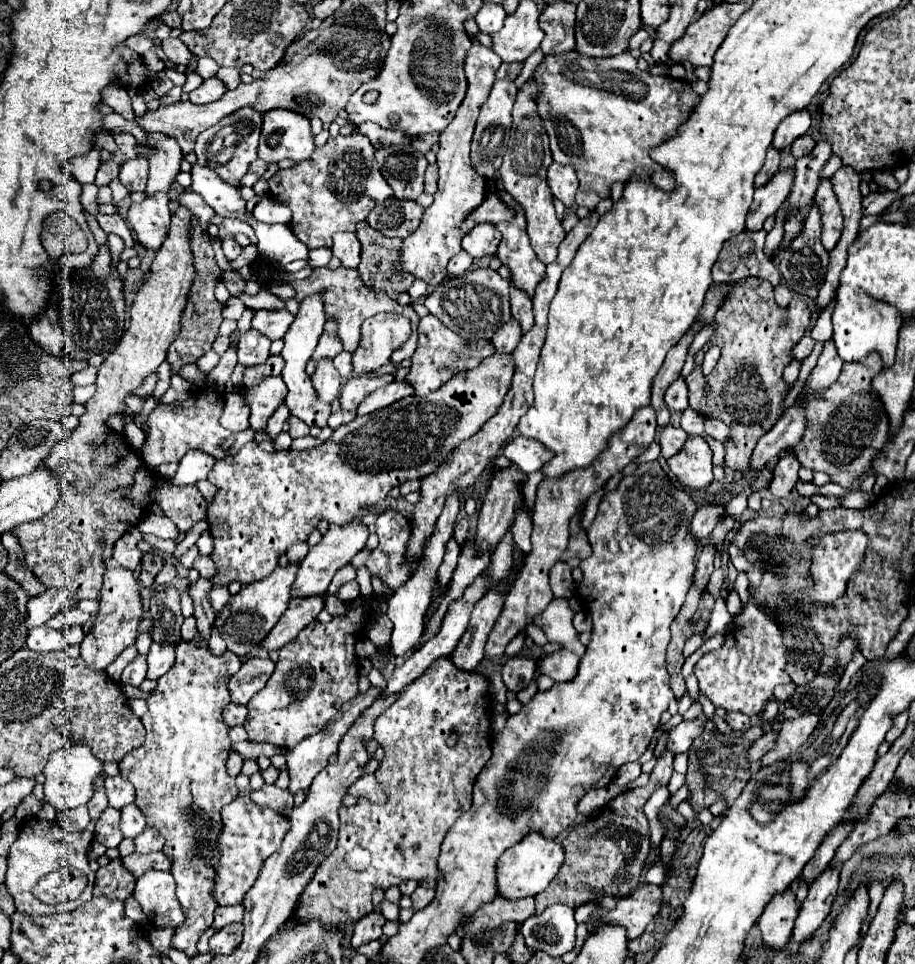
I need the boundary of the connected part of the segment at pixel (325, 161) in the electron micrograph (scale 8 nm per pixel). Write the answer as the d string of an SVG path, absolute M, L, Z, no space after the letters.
M357 130L349 136L329 138L313 156L293 168L279 170L269 180L269 196L291 208L291 232L309 248L331 248L331 238L339 230L355 232L355 224L365 220L379 202L393 196L391 186L377 168L375 148Z

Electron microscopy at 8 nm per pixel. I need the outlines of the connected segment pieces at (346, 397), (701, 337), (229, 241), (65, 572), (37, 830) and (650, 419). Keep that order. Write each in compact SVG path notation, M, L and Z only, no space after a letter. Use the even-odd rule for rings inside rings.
M395 372L383 374L383 376L353 376L347 378L341 386L339 402L343 410L355 410L365 396L369 396L373 390L387 386L389 382L395 380Z
M711 324L711 326L705 326L705 328L693 338L693 342L691 342L691 346L689 346L689 356L693 356L697 350L701 350L703 344L705 344L711 336L713 336L713 324Z
M223 238L223 240L221 240L221 250L223 250L223 254L227 256L227 260L229 260L229 258L235 260L235 258L241 254L241 246L239 246L233 238Z
M181 206L171 218L169 234L151 264L153 278L149 278L149 286L141 286L136 293L129 330L99 366L97 392L85 402L87 412L81 416L81 424L67 440L57 442L43 462L43 466L67 480L61 500L45 518L13 528L31 572L47 588L65 588L77 600L99 598L105 560L111 558L115 540L129 530L129 524L139 524L155 500L181 532L191 530L205 518L205 500L197 486L161 486L161 478L147 470L141 456L127 446L125 436L105 424L109 416L125 406L125 398L133 394L143 378L157 372L169 342L177 336L185 294L189 292L189 282L193 282L193 254L189 254L191 216L191 210ZM93 442L99 442L99 446L93 446Z
M103 778L97 780L97 790L95 790L91 802L87 804L87 808L89 808L91 822L89 822L89 828L79 832L79 834L65 832L59 824L53 824L53 822L47 822L47 820L41 820L41 818L31 818L31 820L21 824L21 832L19 832L17 840L11 844L11 850L9 850L9 870L7 870L7 880L5 880L9 894L15 898L17 910L21 910L25 914L33 914L33 916L51 914L51 912L69 912L69 910L75 910L77 906L85 904L93 896L91 894L93 878L89 880L87 890L75 902L63 902L63 904L57 904L57 906L49 906L49 904L43 904L41 900L37 900L31 892L33 886L39 882L39 878L57 870L59 866L73 866L73 868L79 868L83 872L91 872L89 870L89 860L87 860L87 846L93 838L91 826L95 826L99 814L107 808L107 794L105 794L105 788L103 788Z
M643 406L641 410L637 410L637 414L633 414L633 418L629 420L629 424L625 424L623 430L619 430L617 434L613 434L607 442L607 448L597 456L597 460L593 460L591 466L581 468L581 470L571 470L569 474L563 474L555 480L543 480L537 486L537 498L535 498L535 506L533 506L533 534L531 534L531 542L533 542L533 550L531 554L525 558L525 564L521 568L521 572L517 574L509 596L505 600L505 606L497 618L497 626L493 628L493 634L489 634L489 640L485 644L485 656L489 660L497 660L503 656L507 644L527 626L533 622L533 618L549 604L549 598L553 598L551 588L549 588L549 568L559 560L559 556L565 552L567 540L569 540L569 520L573 514L579 512L579 506L587 502L587 498L601 486L605 486L605 482L621 472L637 454L641 454L655 438L655 430L657 430L657 422L655 422L655 410L651 406Z

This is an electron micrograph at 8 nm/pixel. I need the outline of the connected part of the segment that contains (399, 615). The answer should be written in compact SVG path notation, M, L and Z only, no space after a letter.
M451 492L447 496L447 500L445 500L445 508L443 508L443 512L441 512L441 516L437 520L433 538L429 538L429 546L425 546L425 558L421 560L421 566L417 566L415 574L399 590L395 590L393 598L389 600L387 616L393 622L393 636L391 636L391 654L393 656L405 654L421 638L421 632L423 632L423 626L425 626L425 620L423 618L427 614L429 600L431 600L431 592L433 592L433 586L435 586L435 580L437 580L437 568L439 568L439 564L443 560L445 544L453 536L453 524L455 524L455 518L459 514L459 508L461 508L459 494L457 492Z

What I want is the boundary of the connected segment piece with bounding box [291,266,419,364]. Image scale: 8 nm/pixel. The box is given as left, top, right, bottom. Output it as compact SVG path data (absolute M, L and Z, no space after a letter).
M339 266L337 270L331 270L331 268L317 268L315 274L311 274L309 278L305 280L297 280L291 284L297 292L297 300L305 298L305 294L313 294L313 292L321 292L323 294L323 300L325 300L325 312L327 312L327 318L335 318L339 322L339 338L343 342L343 348L347 352L355 352L357 346L359 346L359 340L361 340L361 324L371 318L371 314L379 314L379 312L397 312L397 314L403 314L411 320L411 336L409 340L397 348L391 356L391 362L393 364L399 364L403 362L405 358L409 358L415 348L417 348L417 324L419 324L419 316L415 314L413 306L401 306L397 304L395 300L391 300L387 294L373 294L369 288L365 288L365 284L361 282L359 278L359 272L353 270L353 268L345 268L345 266Z

